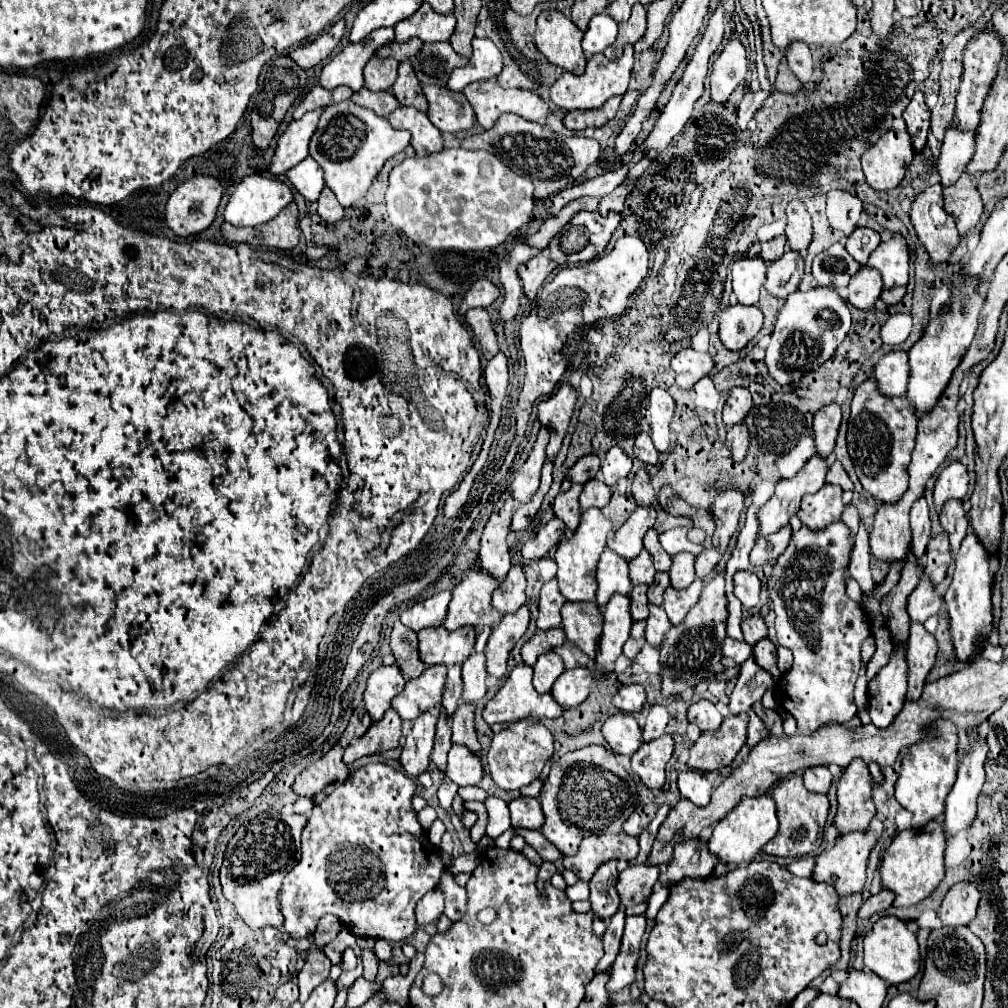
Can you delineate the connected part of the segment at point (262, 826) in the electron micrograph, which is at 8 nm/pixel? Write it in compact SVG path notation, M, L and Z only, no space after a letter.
M278 774L266 786L266 806L260 806L260 810L254 814L250 812L250 822L238 828L224 852L224 864L220 868L224 898L234 904L238 916L252 930L260 930L264 926L282 926L276 894L282 888L282 880L288 870L300 860L300 836L306 826L304 816L292 814L292 804L296 802L292 782L296 776L298 774Z

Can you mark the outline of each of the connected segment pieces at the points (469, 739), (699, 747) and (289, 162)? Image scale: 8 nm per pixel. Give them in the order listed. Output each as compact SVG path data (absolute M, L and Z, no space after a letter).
M460 704L452 716L452 744L464 744L480 758L480 742L474 728L474 710L468 704Z
M740 714L724 718L722 726L714 732L702 732L690 748L688 766L702 772L730 766L746 742L746 728L748 720Z
M324 108L308 112L300 120L290 122L288 130L278 138L278 148L268 168L270 174L282 176L296 164L300 164L304 158L308 158L308 144L310 144L312 132L316 132L320 112L324 112Z

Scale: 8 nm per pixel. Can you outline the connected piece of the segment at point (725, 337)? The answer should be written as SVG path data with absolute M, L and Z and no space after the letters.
M730 306L720 316L720 340L732 350L740 352L762 328L762 310L758 306Z

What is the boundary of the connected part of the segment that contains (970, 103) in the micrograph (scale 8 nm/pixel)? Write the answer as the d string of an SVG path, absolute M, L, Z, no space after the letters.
M986 30L968 42L968 48L964 50L962 84L960 84L960 92L956 98L956 112L954 112L954 118L958 120L958 126L962 128L962 132L976 130L978 120L980 120L980 108L984 106L984 100L986 100L986 96L992 88L992 82L998 74L998 66L1000 66L1002 56L1004 56L1004 46L994 30Z

